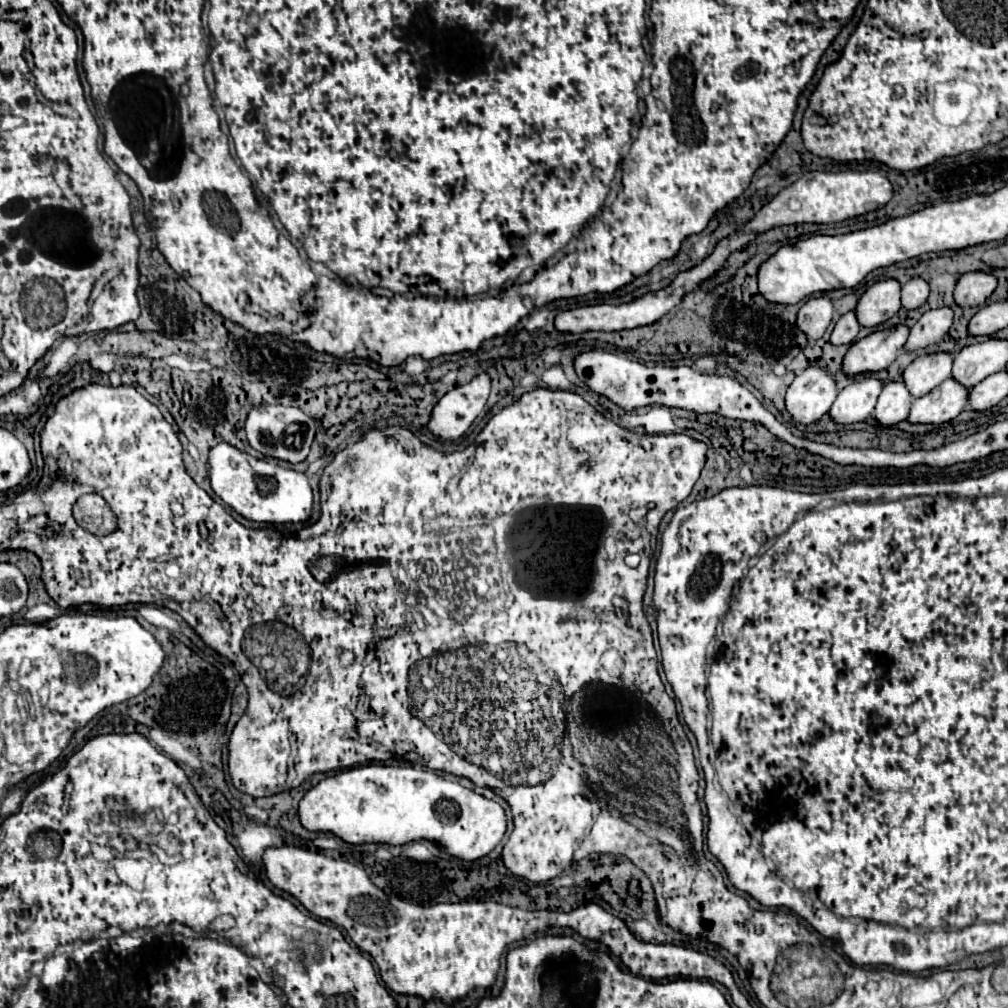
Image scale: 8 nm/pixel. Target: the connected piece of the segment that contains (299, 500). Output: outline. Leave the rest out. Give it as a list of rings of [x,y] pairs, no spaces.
[[[217,444],[209,452],[209,478],[213,492],[231,506],[237,514],[253,522],[285,524],[285,522],[307,522],[313,510],[313,492],[303,472],[257,460],[245,452],[239,452],[231,444]]]

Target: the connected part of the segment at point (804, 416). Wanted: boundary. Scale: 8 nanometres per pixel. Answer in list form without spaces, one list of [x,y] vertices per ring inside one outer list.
[[[809,366],[795,376],[785,394],[785,408],[795,422],[813,424],[829,412],[839,390],[833,376]]]

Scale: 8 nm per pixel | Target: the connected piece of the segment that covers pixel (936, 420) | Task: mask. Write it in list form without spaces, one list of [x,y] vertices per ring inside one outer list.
[[[947,378],[941,382],[939,394],[935,388],[923,398],[913,400],[907,420],[911,424],[943,424],[957,418],[965,410],[967,400],[967,388],[959,382],[953,382],[953,378]]]

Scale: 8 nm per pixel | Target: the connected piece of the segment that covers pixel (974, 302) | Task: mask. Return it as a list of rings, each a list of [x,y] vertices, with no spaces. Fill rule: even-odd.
[[[969,272],[963,274],[955,286],[953,298],[961,308],[973,308],[983,304],[993,290],[997,288],[997,280],[987,272]]]

